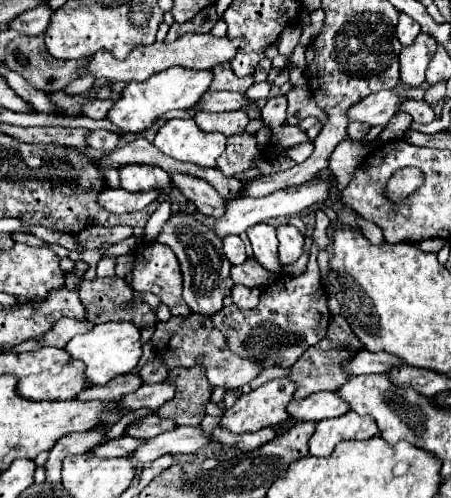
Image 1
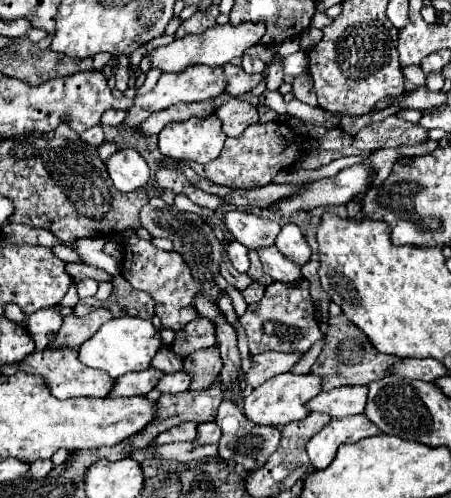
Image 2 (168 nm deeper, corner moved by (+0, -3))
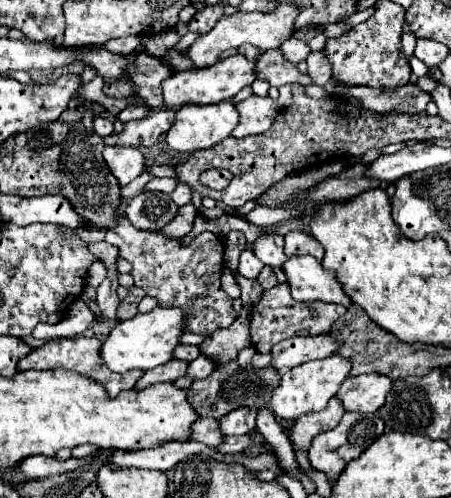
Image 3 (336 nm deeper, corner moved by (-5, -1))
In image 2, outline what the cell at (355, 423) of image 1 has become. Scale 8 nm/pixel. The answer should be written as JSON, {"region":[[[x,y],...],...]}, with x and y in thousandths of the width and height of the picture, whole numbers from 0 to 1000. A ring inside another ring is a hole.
{"region":[[[809,831],[769,835],[756,843],[734,839],[734,847],[681,888],[685,924],[694,940],[716,944],[738,928],[743,908],[761,888],[792,888],[831,871],[840,871],[840,863],[827,847],[814,843]]]}

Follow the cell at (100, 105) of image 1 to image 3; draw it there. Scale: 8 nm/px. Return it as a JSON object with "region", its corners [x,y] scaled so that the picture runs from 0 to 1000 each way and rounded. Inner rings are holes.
{"region":[[[310,209],[310,213],[284,213],[284,217],[275,217],[275,221],[262,229],[262,237],[266,237],[271,245],[288,245],[288,241],[310,241],[310,237],[319,237],[328,225],[333,225],[333,217],[319,213],[319,209]]]}

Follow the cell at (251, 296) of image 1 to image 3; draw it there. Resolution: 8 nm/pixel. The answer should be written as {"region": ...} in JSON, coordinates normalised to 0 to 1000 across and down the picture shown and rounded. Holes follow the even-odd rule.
{"region":[[[585,534],[585,542],[581,542],[581,546],[576,546],[576,554],[572,554],[572,566],[576,566],[576,574],[581,574],[585,582],[599,582],[603,574],[612,574],[612,570],[616,570],[612,550],[608,550],[608,542],[603,542],[599,534]]]}

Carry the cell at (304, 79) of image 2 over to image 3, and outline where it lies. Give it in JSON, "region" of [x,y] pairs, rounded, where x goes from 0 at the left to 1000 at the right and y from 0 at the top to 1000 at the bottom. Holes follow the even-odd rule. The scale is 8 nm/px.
{"region":[[[687,104],[683,112],[683,149],[696,157],[696,169],[727,173],[736,161],[736,137],[718,104]]]}

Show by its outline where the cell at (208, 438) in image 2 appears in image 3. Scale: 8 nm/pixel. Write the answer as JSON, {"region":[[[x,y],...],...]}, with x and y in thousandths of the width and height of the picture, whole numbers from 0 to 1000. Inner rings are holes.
{"region":[[[568,819],[514,823],[510,831],[501,831],[501,839],[488,843],[492,871],[514,876],[514,871],[550,871],[550,867],[568,863],[568,835],[572,835]]]}

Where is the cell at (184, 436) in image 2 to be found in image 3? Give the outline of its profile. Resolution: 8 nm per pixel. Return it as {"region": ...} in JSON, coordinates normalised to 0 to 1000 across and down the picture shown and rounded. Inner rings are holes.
{"region":[[[443,839],[426,855],[426,880],[461,896],[488,896],[497,884],[497,871],[488,867],[488,847],[479,839]]]}

